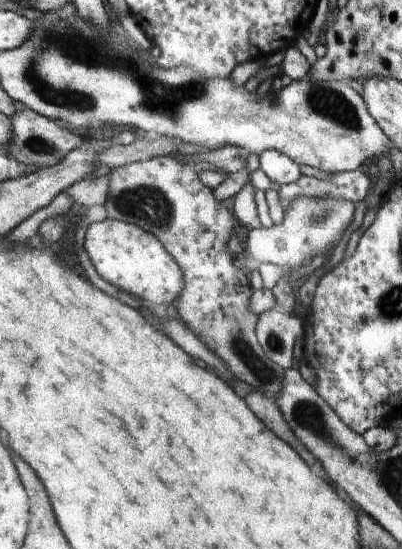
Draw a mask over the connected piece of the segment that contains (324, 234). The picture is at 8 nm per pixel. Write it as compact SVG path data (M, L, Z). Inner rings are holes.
M298 197L290 203L286 209L280 225L272 225L270 228L252 229L248 233L244 250L240 255L246 261L246 268L251 272L258 270L260 263L274 263L285 271L300 269L328 247L336 246L344 231L350 227L354 219L356 205L346 199L336 197Z

